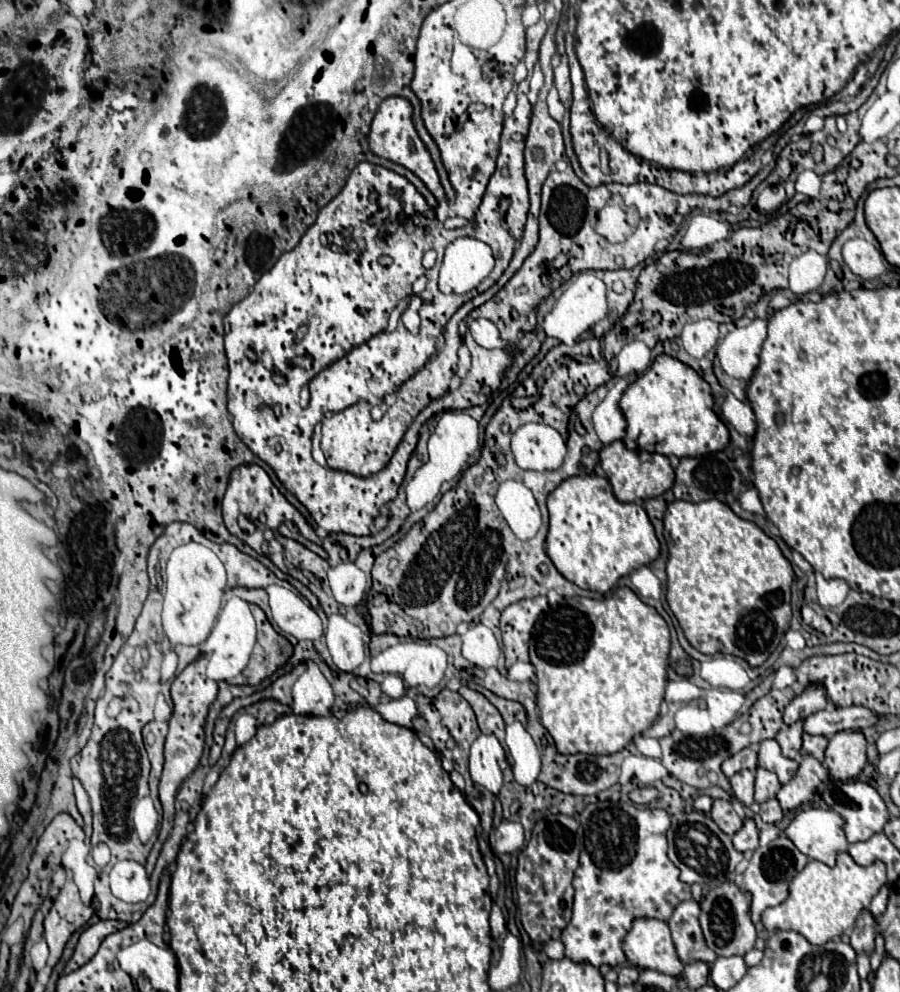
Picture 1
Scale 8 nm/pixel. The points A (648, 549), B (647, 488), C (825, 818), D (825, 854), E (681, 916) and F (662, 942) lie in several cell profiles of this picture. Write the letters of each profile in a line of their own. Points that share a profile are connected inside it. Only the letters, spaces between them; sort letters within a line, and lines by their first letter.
A
B
C D
E
F

